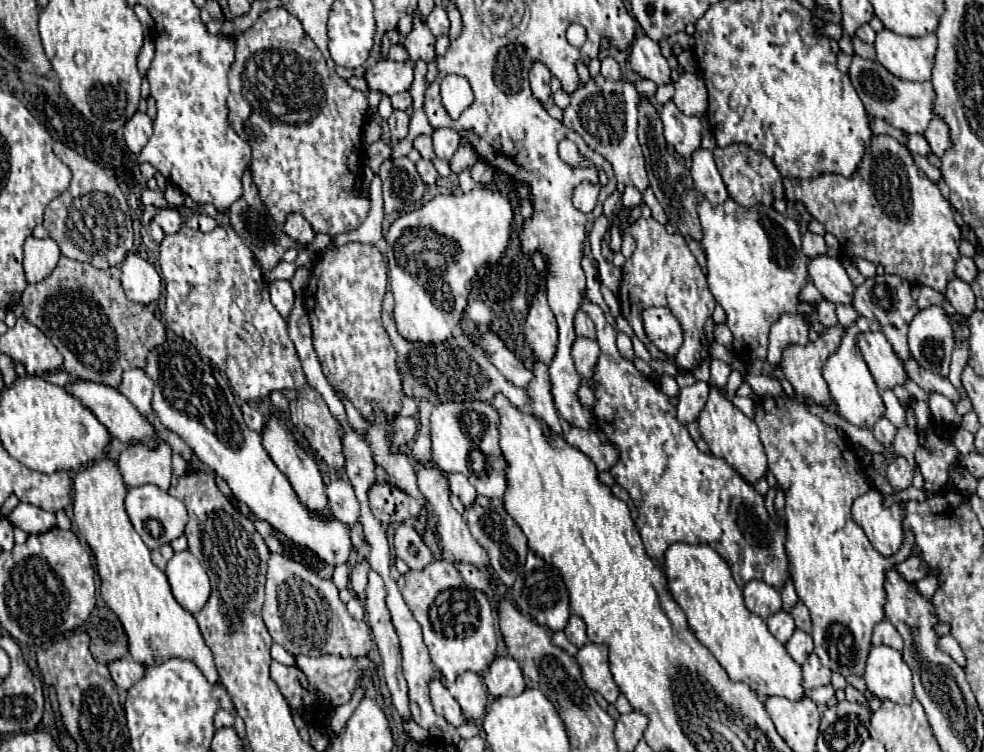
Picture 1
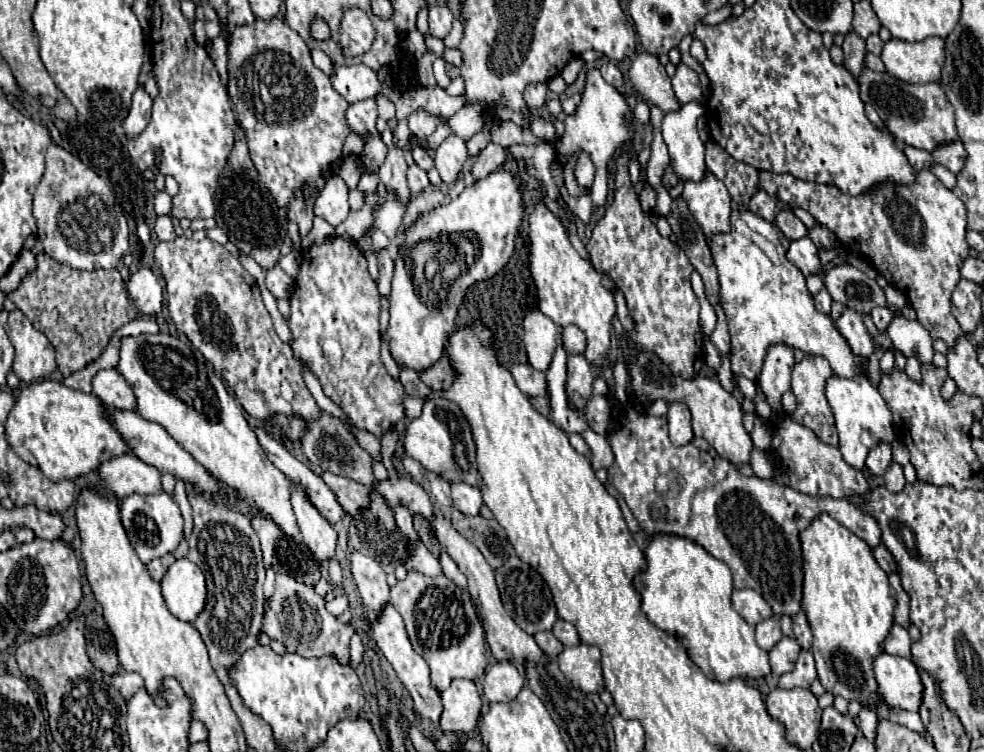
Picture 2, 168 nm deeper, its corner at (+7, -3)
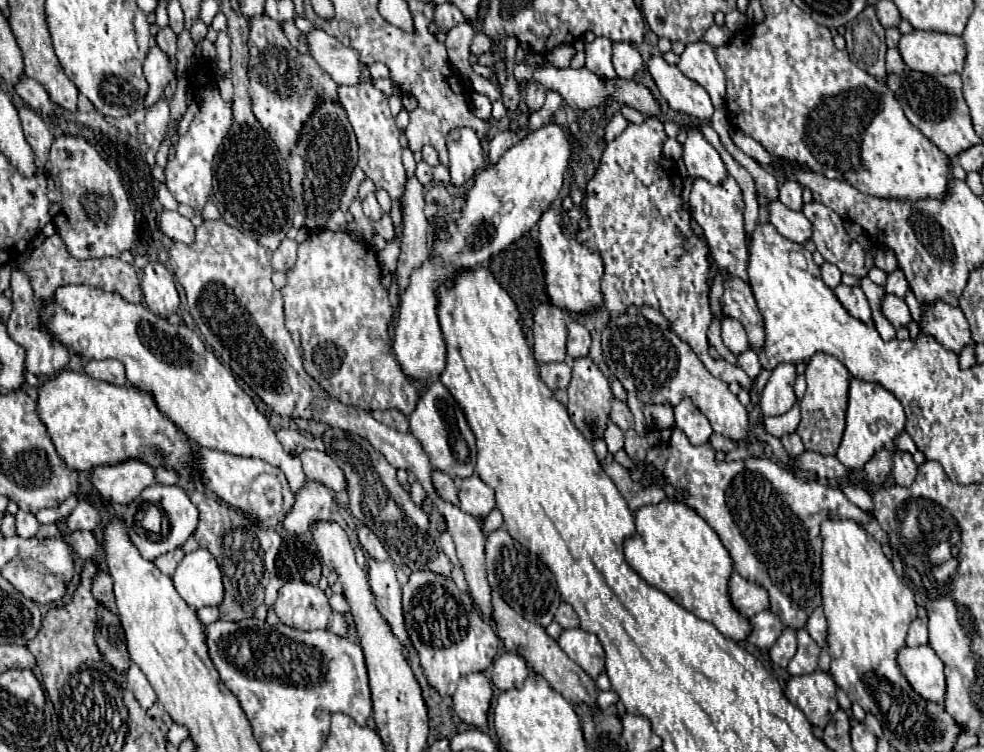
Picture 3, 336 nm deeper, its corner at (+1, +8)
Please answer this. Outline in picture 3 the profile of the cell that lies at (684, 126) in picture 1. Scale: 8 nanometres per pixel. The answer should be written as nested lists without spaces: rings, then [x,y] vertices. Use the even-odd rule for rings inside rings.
[[[695,127],[689,129],[687,141],[683,143],[683,159],[693,179],[707,179],[713,185],[719,185],[729,175],[715,147],[707,143]]]

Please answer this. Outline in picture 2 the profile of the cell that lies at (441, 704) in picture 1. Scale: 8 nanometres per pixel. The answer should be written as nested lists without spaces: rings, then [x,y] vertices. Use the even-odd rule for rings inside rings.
[[[387,604],[385,610],[381,612],[379,620],[375,624],[371,624],[371,630],[373,630],[373,638],[377,642],[377,646],[381,648],[381,652],[385,654],[385,658],[391,662],[391,666],[395,668],[399,680],[403,682],[403,686],[409,690],[413,702],[415,702],[415,708],[417,712],[427,718],[427,720],[433,720],[433,722],[439,722],[441,718],[441,712],[443,712],[443,704],[441,704],[441,696],[435,688],[431,688],[431,678],[429,678],[429,668],[427,668],[427,662],[411,648],[411,642],[407,640],[407,630],[405,630],[405,624],[403,624],[403,618],[399,616],[399,612]]]

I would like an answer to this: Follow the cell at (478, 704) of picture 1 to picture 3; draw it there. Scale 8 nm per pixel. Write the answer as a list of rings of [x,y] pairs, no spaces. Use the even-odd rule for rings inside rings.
[[[469,673],[459,681],[453,695],[453,709],[467,725],[483,727],[487,725],[491,697],[493,689],[485,673]]]

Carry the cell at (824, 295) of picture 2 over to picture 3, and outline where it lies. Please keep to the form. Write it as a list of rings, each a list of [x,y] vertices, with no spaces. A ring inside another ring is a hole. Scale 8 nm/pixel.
[[[827,261],[821,265],[821,277],[823,277],[825,285],[831,287],[831,289],[841,283],[841,271],[835,265],[829,265]]]

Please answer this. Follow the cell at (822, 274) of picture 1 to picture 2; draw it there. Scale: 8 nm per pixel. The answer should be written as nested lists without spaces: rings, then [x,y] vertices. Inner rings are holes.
[[[801,238],[791,242],[787,252],[789,262],[793,262],[805,276],[821,274],[821,260],[817,256],[817,246],[809,238]]]

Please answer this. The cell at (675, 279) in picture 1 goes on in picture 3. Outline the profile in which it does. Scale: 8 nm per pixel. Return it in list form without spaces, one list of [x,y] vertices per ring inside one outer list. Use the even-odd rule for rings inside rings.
[[[651,117],[651,119],[645,119],[641,125],[629,123],[621,135],[617,135],[611,143],[607,143],[607,147],[605,147],[605,151],[603,151],[603,157],[601,157],[601,163],[599,163],[595,175],[589,179],[587,189],[585,189],[585,209],[587,209],[589,227],[587,227],[585,231],[579,231],[579,233],[577,233],[577,241],[581,241],[585,247],[589,247],[589,249],[593,249],[593,251],[599,249],[599,255],[601,255],[603,267],[605,267],[605,269],[603,269],[603,277],[601,277],[603,305],[605,305],[605,309],[607,309],[611,315],[621,315],[621,313],[625,313],[625,309],[627,309],[629,305],[637,305],[637,307],[649,305],[649,307],[661,311],[661,313],[671,321],[671,325],[673,325],[671,331],[677,333],[685,343],[691,345],[691,349],[697,353],[697,357],[703,361],[703,365],[705,365],[715,377],[719,377],[719,379],[723,379],[723,381],[727,381],[727,383],[737,381],[741,387],[751,389],[755,381],[753,381],[741,367],[729,365],[729,361],[725,361],[725,359],[713,359],[713,357],[707,353],[707,349],[709,349],[709,343],[707,343],[707,329],[709,329],[711,319],[713,319],[713,317],[711,317],[711,309],[709,309],[709,255],[711,255],[711,253],[709,253],[709,245],[705,243],[705,239],[697,237],[695,231],[691,229],[691,213],[689,213],[689,209],[683,207],[683,199],[681,199],[683,181],[681,181],[681,177],[679,177],[677,165],[675,165],[673,159],[663,157],[663,143],[665,143],[665,141],[667,141],[667,135],[665,135],[665,131],[663,131],[663,123],[661,123],[659,119],[653,119],[653,117]]]

